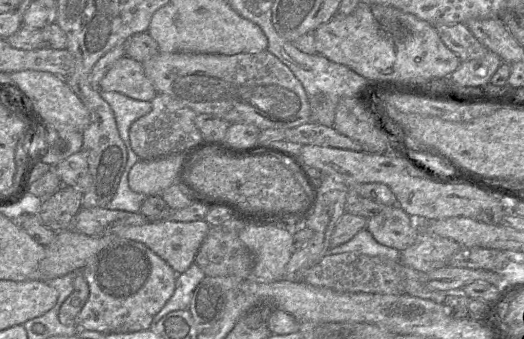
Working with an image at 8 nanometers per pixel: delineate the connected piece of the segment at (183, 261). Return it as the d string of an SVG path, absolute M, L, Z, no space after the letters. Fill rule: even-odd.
M166 219L158 222L147 221L145 224L137 226L122 227L112 234L144 244L167 262L176 274L179 274L195 263L196 254L210 230L211 226L204 220L178 222Z

